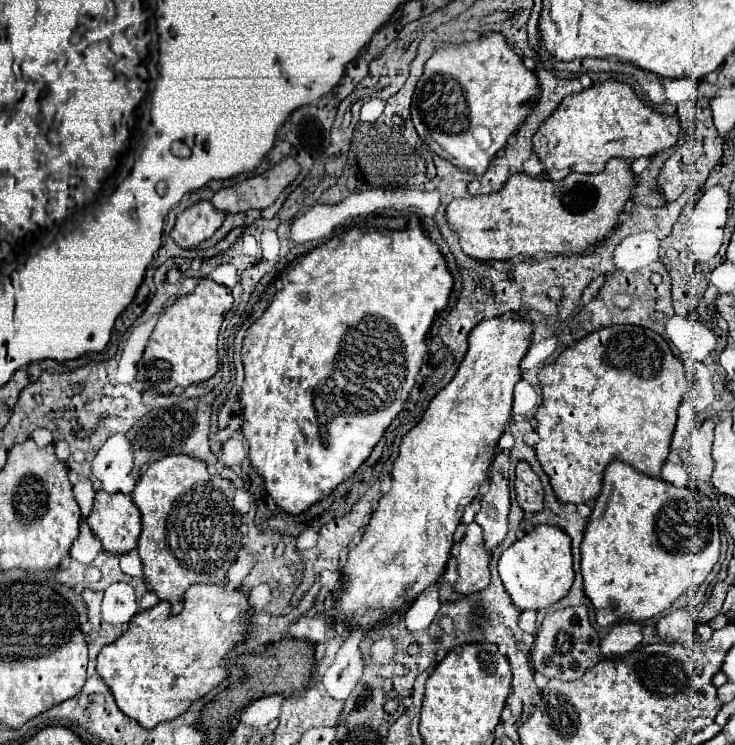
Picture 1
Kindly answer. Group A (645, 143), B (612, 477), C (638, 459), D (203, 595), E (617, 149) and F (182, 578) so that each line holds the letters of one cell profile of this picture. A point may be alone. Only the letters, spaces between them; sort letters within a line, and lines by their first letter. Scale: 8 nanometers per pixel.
A E
B
C
D
F

